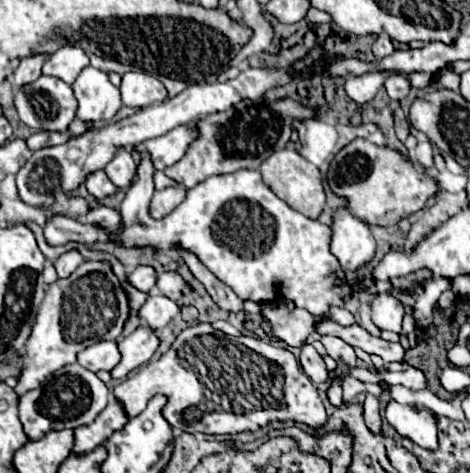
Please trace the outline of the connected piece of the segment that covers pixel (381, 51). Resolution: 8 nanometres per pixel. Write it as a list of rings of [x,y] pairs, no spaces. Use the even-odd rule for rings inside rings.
[[[380,34],[378,40],[376,40],[374,46],[372,46],[372,52],[374,52],[374,56],[376,56],[378,60],[382,60],[382,58],[394,54],[394,46],[392,46],[390,36],[388,36],[388,34]]]

